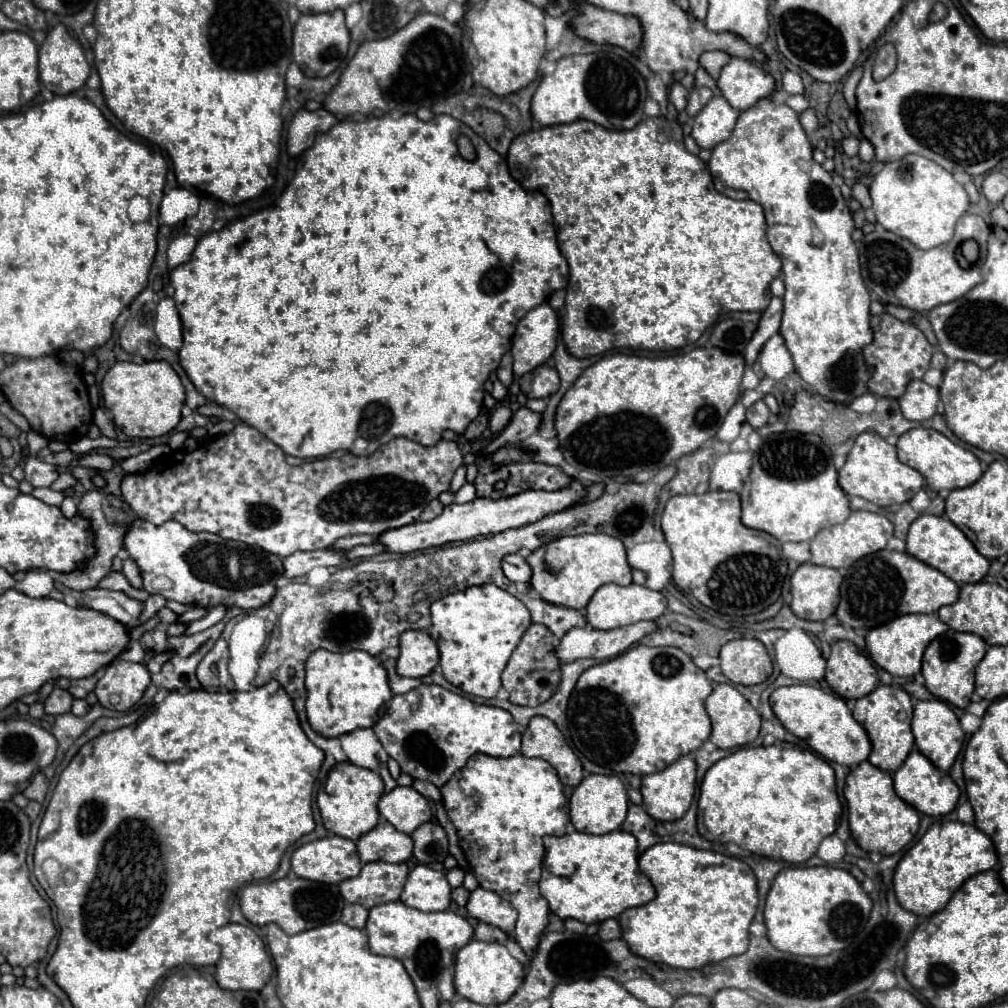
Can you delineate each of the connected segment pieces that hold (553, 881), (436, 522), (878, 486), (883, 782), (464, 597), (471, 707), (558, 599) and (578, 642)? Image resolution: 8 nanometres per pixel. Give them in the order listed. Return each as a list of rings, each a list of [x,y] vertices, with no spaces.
[[[615,830],[603,836],[587,832],[571,832],[565,836],[545,836],[545,862],[539,888],[549,908],[559,918],[573,918],[585,924],[601,924],[607,918],[617,918],[623,910],[633,906],[643,906],[655,898],[655,888],[651,880],[637,866],[637,838],[625,830]]]
[[[565,488],[565,492],[521,492],[521,496],[509,496],[509,500],[481,500],[475,498],[473,502],[467,504],[449,504],[443,508],[443,512],[429,520],[429,522],[413,522],[401,528],[393,528],[389,532],[383,532],[377,542],[385,546],[387,552],[395,554],[409,554],[417,550],[427,550],[433,546],[443,546],[449,542],[465,542],[473,540],[477,536],[487,536],[487,534],[499,534],[509,528],[521,528],[527,524],[533,524],[541,520],[547,514],[561,512],[569,508],[575,500],[581,500],[585,492],[575,492],[573,488]]]
[[[865,432],[857,436],[851,452],[847,454],[845,466],[839,470],[839,484],[847,496],[859,496],[887,508],[891,504],[909,502],[923,488],[923,476],[915,468],[899,462],[897,448],[885,442],[883,436],[877,432]]]
[[[861,762],[849,772],[843,794],[849,808],[851,834],[865,852],[879,852],[889,856],[903,850],[915,838],[919,830],[919,812],[895,794],[889,772],[873,766],[871,762]]]
[[[495,584],[469,586],[433,602],[431,620],[433,624],[429,634],[439,646],[439,664],[445,680],[467,694],[495,698],[501,688],[501,672],[507,666],[509,656],[531,626],[531,614],[525,604]]]
[[[421,684],[411,692],[393,696],[385,716],[377,722],[377,738],[381,740],[385,752],[399,762],[403,772],[407,772],[415,780],[427,780],[437,788],[441,788],[477,752],[505,758],[505,756],[515,756],[521,750],[521,732],[507,710],[475,704],[469,698],[459,696],[435,684]]]
[[[581,534],[581,536],[565,536],[543,544],[539,550],[531,552],[527,558],[533,576],[533,590],[547,602],[565,606],[565,608],[585,608],[595,590],[607,582],[629,586],[633,582],[631,568],[627,562],[627,550],[619,538],[611,538],[609,534]]]
[[[641,620],[615,630],[593,630],[593,628],[571,628],[557,646],[557,656],[561,662],[579,658],[615,658],[643,636],[657,630],[651,620]]]

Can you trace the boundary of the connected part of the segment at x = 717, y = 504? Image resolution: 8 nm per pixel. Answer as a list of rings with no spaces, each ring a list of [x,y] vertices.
[[[751,452],[719,456],[707,484],[709,492],[673,496],[661,516],[665,542],[673,554],[673,582],[703,606],[727,616],[757,614],[769,608],[779,598],[787,574],[787,560],[781,552],[741,522],[737,492],[741,492],[751,464]]]

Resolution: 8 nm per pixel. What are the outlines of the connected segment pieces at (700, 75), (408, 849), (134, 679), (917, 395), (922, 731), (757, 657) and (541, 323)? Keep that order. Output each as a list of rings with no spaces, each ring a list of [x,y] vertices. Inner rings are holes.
[[[699,68],[699,70],[695,72],[693,88],[701,88],[701,86],[707,86],[707,88],[711,88],[715,94],[719,94],[719,90],[717,90],[717,86],[715,86],[715,80],[709,76],[709,72],[707,72],[705,68]]]
[[[379,820],[379,824],[363,834],[357,840],[357,850],[361,856],[361,862],[407,862],[413,854],[413,840],[407,834],[397,832],[387,820]]]
[[[119,660],[105,668],[105,674],[95,686],[95,694],[103,708],[127,712],[141,700],[149,684],[151,674],[143,664]]]
[[[911,380],[899,398],[899,408],[907,420],[927,420],[937,412],[939,392],[923,380]]]
[[[923,700],[917,702],[915,712],[913,712],[913,722],[911,722],[911,730],[915,736],[915,744],[919,748],[921,754],[925,754],[929,760],[933,760],[933,764],[937,764],[937,768],[941,770],[949,770],[957,758],[957,754],[963,748],[963,740],[965,734],[961,730],[959,718],[955,716],[955,712],[951,710],[949,704],[941,702],[941,700]]]
[[[739,638],[727,642],[721,648],[719,660],[721,660],[721,672],[733,684],[743,686],[761,684],[773,672],[767,648],[755,638]]]
[[[549,304],[529,310],[517,324],[513,338],[513,374],[521,378],[533,368],[541,366],[555,350],[559,322]]]

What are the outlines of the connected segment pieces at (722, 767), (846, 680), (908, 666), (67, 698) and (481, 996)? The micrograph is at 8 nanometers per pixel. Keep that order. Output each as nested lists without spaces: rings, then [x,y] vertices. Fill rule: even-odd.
[[[787,742],[739,748],[707,770],[701,792],[701,798],[707,798],[701,816],[709,840],[733,842],[753,854],[791,864],[807,862],[821,840],[835,832],[841,814],[831,764]]]
[[[839,640],[831,646],[825,680],[831,690],[845,700],[867,696],[879,684],[871,658],[849,640]]]
[[[905,614],[867,634],[867,654],[893,676],[915,676],[921,672],[921,658],[927,644],[943,632],[947,632],[947,626],[937,618],[937,614]]]
[[[55,688],[49,698],[45,700],[45,714],[49,716],[57,716],[57,714],[67,714],[71,712],[71,704],[73,704],[73,698],[67,690],[61,690],[61,688]]]
[[[471,940],[465,944],[455,958],[455,988],[457,994],[477,1004],[503,1004],[523,982],[523,964],[515,960],[509,950],[499,942]]]

